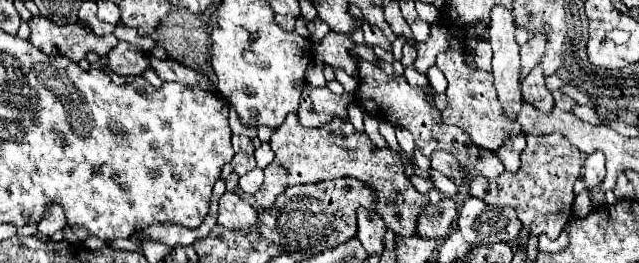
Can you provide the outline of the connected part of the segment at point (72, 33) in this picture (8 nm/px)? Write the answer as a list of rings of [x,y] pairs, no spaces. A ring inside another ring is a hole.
[[[32,17],[30,25],[30,43],[46,55],[66,55],[76,63],[86,57],[88,51],[96,51],[100,57],[108,55],[110,49],[118,43],[116,37],[104,35],[98,37],[88,33],[76,23],[56,25],[46,17]]]

